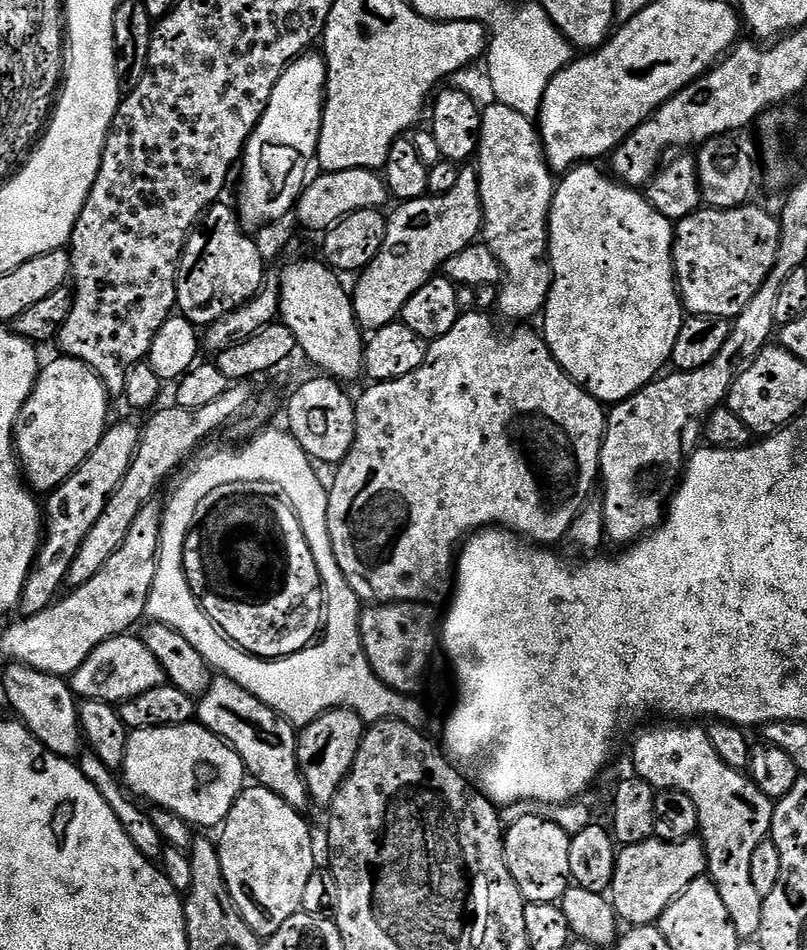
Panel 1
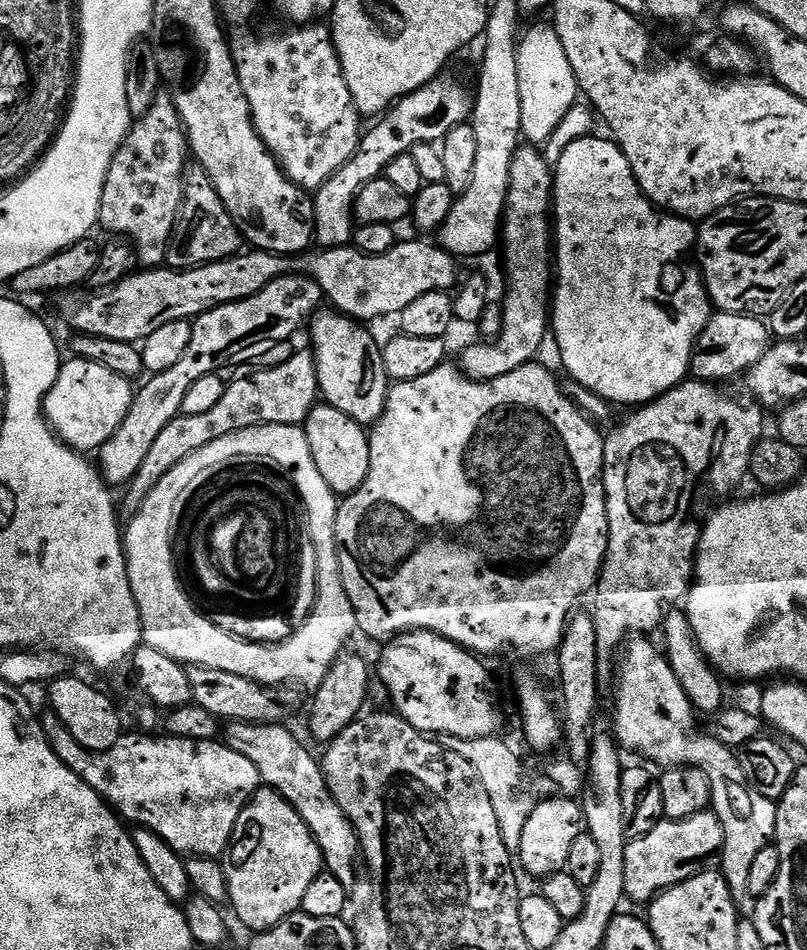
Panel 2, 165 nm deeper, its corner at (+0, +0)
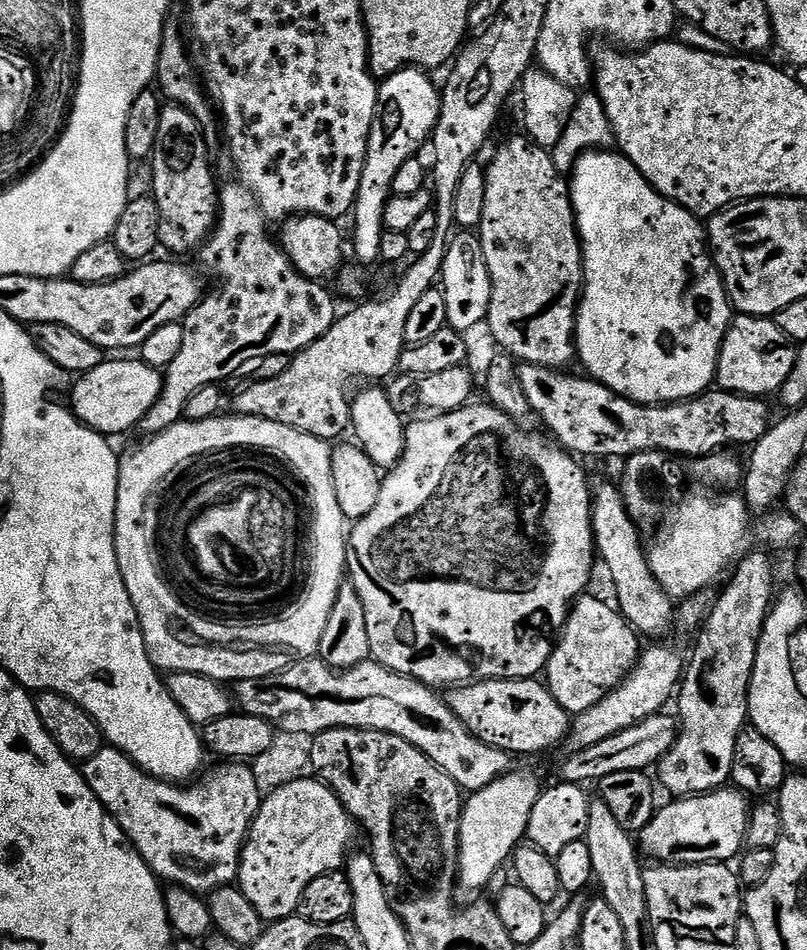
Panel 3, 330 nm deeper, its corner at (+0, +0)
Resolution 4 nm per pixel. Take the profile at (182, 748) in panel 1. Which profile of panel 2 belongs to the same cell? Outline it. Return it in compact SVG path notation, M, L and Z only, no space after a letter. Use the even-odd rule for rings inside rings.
M51 710L45 711L42 723L50 750L90 790L98 793L117 816L129 825L148 828L184 858L223 857L238 814L262 784L258 766L250 758L242 758L242 754L216 740L191 740L167 734L160 734L155 740L152 734L129 735L110 750L95 752L78 746L70 730L62 726Z

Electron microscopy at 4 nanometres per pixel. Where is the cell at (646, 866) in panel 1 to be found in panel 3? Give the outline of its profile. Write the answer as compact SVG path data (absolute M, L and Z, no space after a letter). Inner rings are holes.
M728 786L717 788L714 792L706 792L703 796L673 799L668 802L672 804L666 805L665 808L664 805L657 807L654 818L638 833L639 851L645 857L653 856L653 861L666 864L714 864L735 861L741 855L748 839L748 800L749 797L745 793Z

